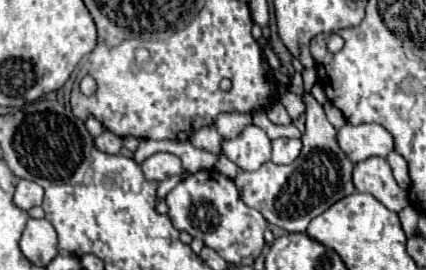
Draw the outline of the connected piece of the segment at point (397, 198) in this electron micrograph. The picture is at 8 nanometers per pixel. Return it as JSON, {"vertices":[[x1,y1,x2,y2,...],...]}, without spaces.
{"vertices":[[369,157,357,163,353,171,353,183,359,193,369,193,381,201,389,211,399,213,409,205,407,191,403,191,393,179,391,167,385,157]]}

